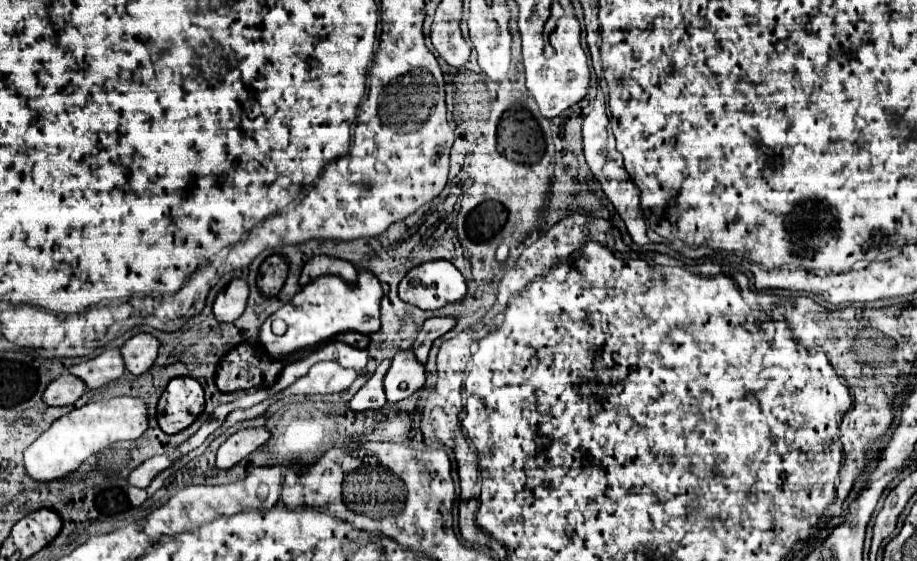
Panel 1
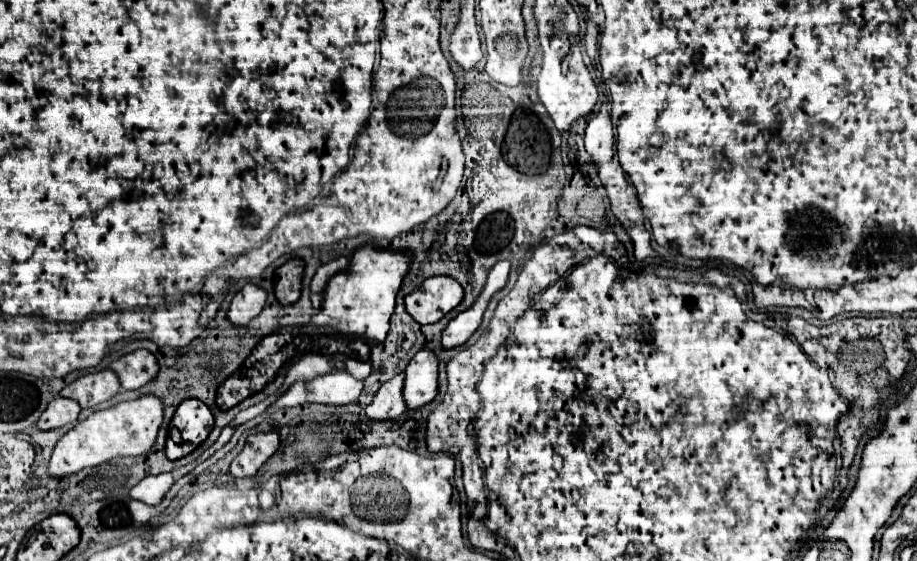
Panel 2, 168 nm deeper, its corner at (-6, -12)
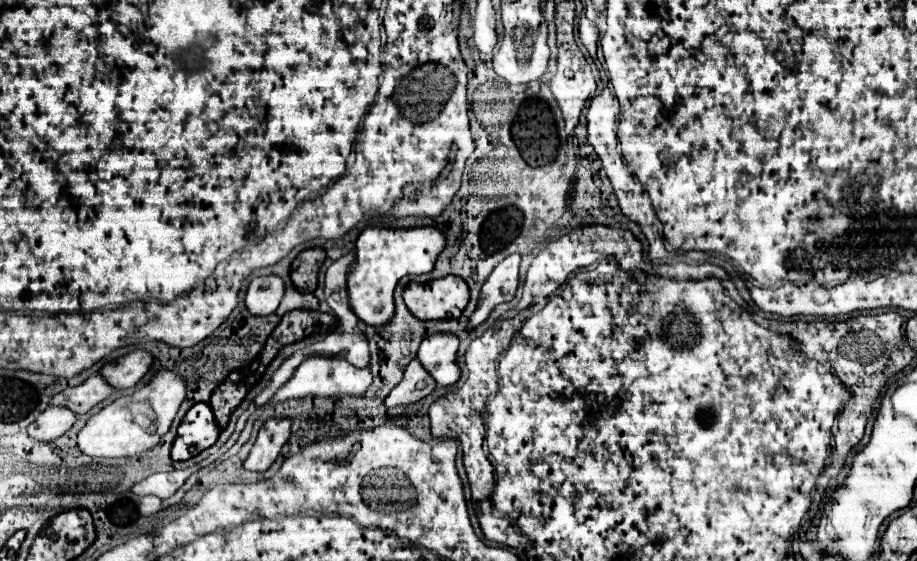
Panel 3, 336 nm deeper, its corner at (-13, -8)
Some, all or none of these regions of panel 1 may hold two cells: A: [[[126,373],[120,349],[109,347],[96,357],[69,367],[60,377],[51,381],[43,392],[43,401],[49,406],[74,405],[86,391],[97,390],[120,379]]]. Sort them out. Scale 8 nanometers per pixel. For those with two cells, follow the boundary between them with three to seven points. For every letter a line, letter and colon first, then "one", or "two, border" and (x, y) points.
A: two, border (66, 371), (74, 374), (86, 387)

